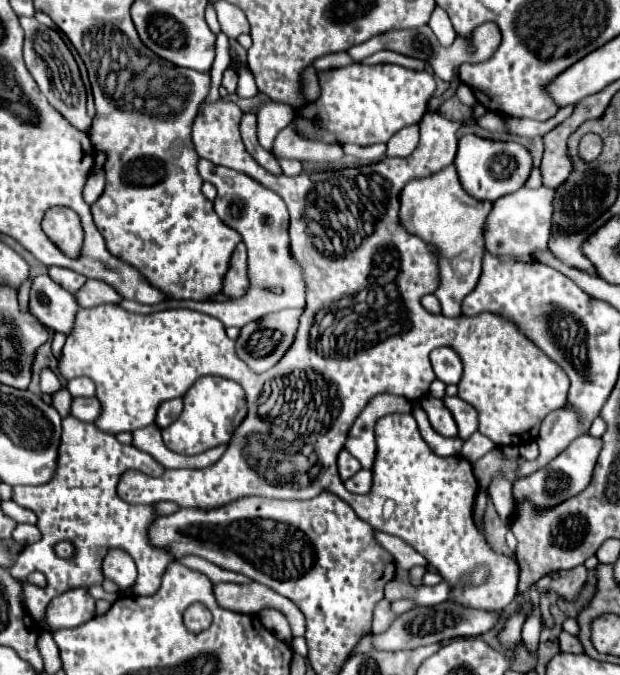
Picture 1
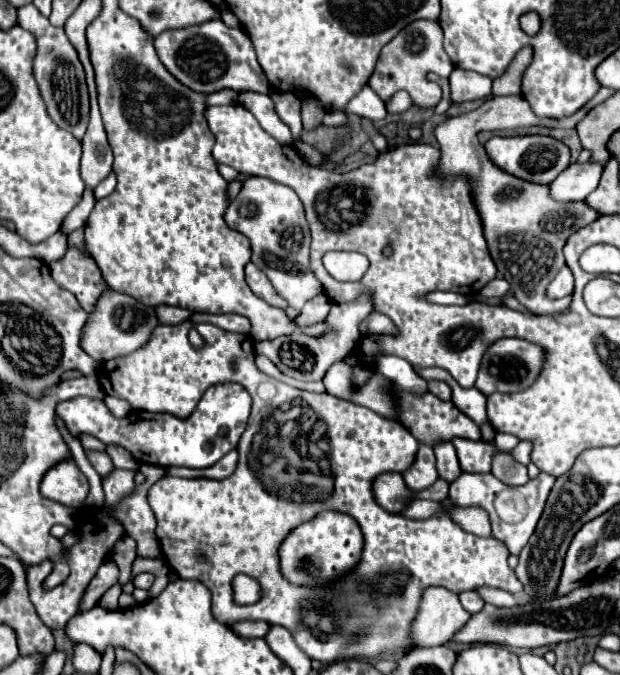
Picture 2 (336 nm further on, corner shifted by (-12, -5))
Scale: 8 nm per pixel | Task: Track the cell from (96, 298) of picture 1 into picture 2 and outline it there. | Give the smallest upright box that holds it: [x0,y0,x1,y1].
[154,307,192,323]

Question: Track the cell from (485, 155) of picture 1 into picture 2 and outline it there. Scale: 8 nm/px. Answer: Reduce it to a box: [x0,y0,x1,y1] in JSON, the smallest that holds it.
[484,135,570,183]

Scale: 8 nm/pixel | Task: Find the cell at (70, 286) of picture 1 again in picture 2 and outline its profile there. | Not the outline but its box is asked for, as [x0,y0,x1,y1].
[50,247,106,311]

